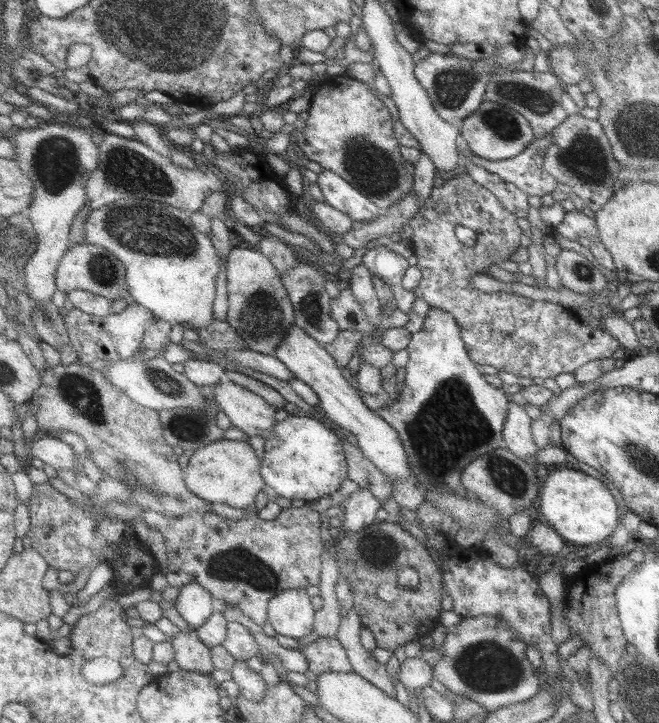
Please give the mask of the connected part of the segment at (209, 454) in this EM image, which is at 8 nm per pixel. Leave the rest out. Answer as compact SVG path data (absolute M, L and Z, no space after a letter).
M222 440L195 452L185 470L186 483L190 491L207 502L230 505L236 509L254 508L258 494L267 487L262 470L263 460L250 442Z

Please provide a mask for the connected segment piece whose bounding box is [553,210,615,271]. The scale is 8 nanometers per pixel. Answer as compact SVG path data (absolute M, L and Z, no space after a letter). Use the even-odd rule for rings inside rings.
M568 211L563 216L562 222L553 231L557 232L558 236L562 236L562 238L588 247L594 252L599 264L604 266L604 268L608 268L608 270L615 270L611 254L600 243L595 220L582 213L582 211Z

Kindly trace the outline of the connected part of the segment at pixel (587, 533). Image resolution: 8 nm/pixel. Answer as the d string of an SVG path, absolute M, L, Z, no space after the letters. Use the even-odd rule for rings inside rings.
M570 466L551 472L540 489L540 514L564 540L582 546L602 543L618 525L619 510L608 487L598 478Z

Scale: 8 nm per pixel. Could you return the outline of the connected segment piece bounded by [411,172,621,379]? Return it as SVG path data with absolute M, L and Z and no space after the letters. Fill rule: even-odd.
M468 172L445 181L441 187L434 187L430 198L416 217L418 226L412 226L415 236L411 243L414 254L418 256L417 266L423 273L421 283L413 291L431 307L450 312L458 319L464 330L464 338L470 354L474 362L479 365L488 364L498 368L499 371L510 372L520 378L557 379L560 374L572 374L591 360L610 358L618 348L621 348L621 344L604 329L585 326L571 309L552 302L532 300L515 292L487 293L474 288L471 280L475 274L488 275L490 266L500 267L521 245L522 230L516 227L516 217L508 212L489 190L476 184L474 177ZM438 204L449 206L446 214L442 214L437 209ZM458 226L467 226L474 230L475 246L466 246L458 240L456 236Z

